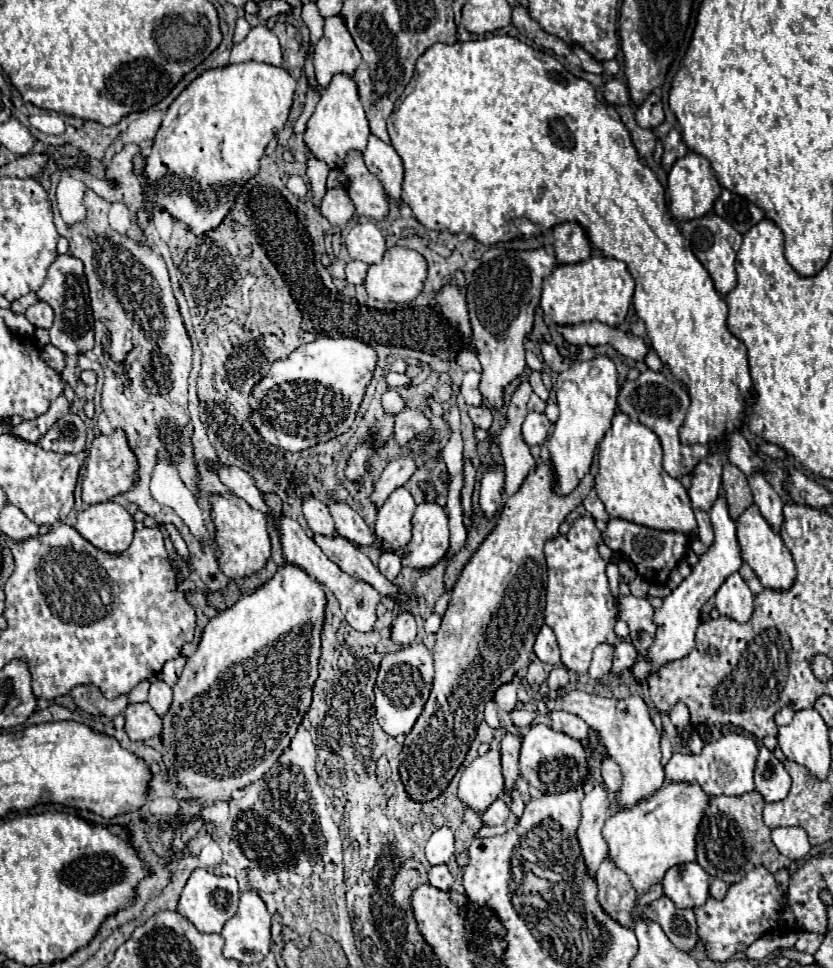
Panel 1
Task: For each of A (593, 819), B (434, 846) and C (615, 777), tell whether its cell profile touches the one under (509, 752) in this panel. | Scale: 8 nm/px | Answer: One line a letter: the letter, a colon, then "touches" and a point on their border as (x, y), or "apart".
A: apart
B: apart
C: apart

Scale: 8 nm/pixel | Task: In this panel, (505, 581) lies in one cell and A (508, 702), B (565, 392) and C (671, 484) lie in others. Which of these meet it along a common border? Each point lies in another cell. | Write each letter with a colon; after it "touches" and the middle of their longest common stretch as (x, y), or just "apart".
A: touches (498, 687)
B: touches (575, 488)
C: touches (596, 473)

